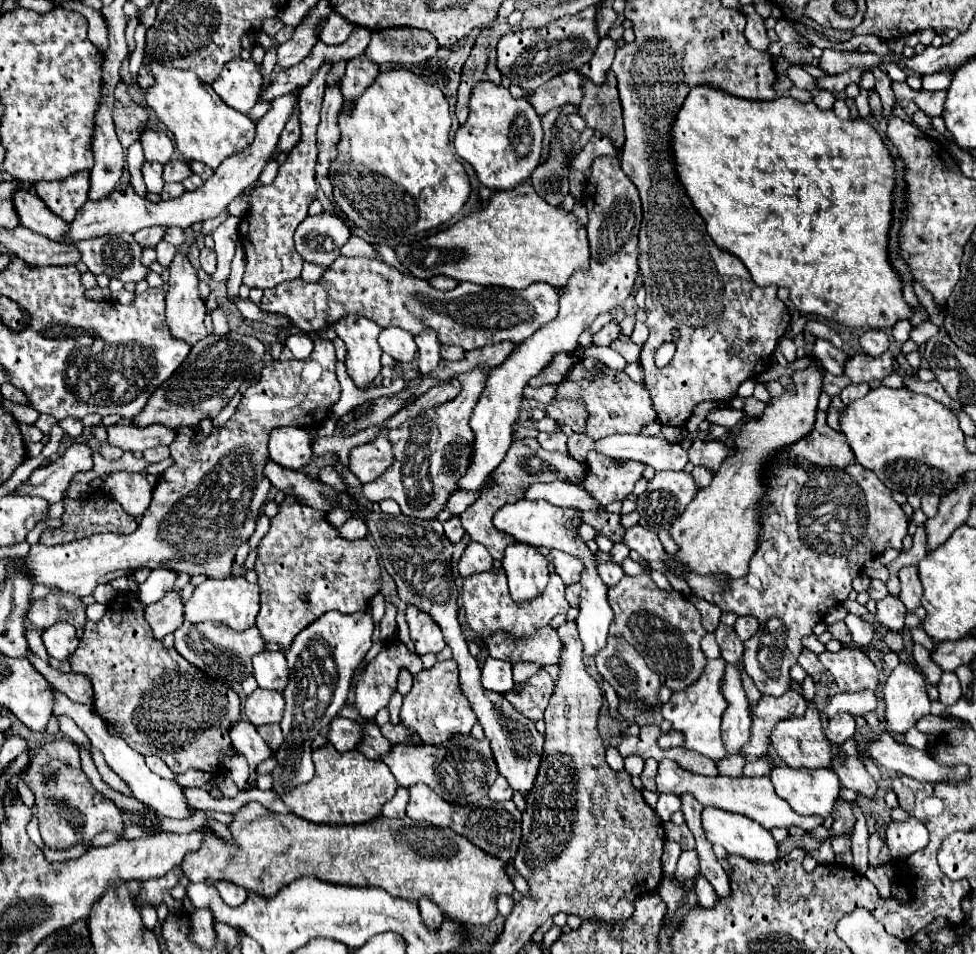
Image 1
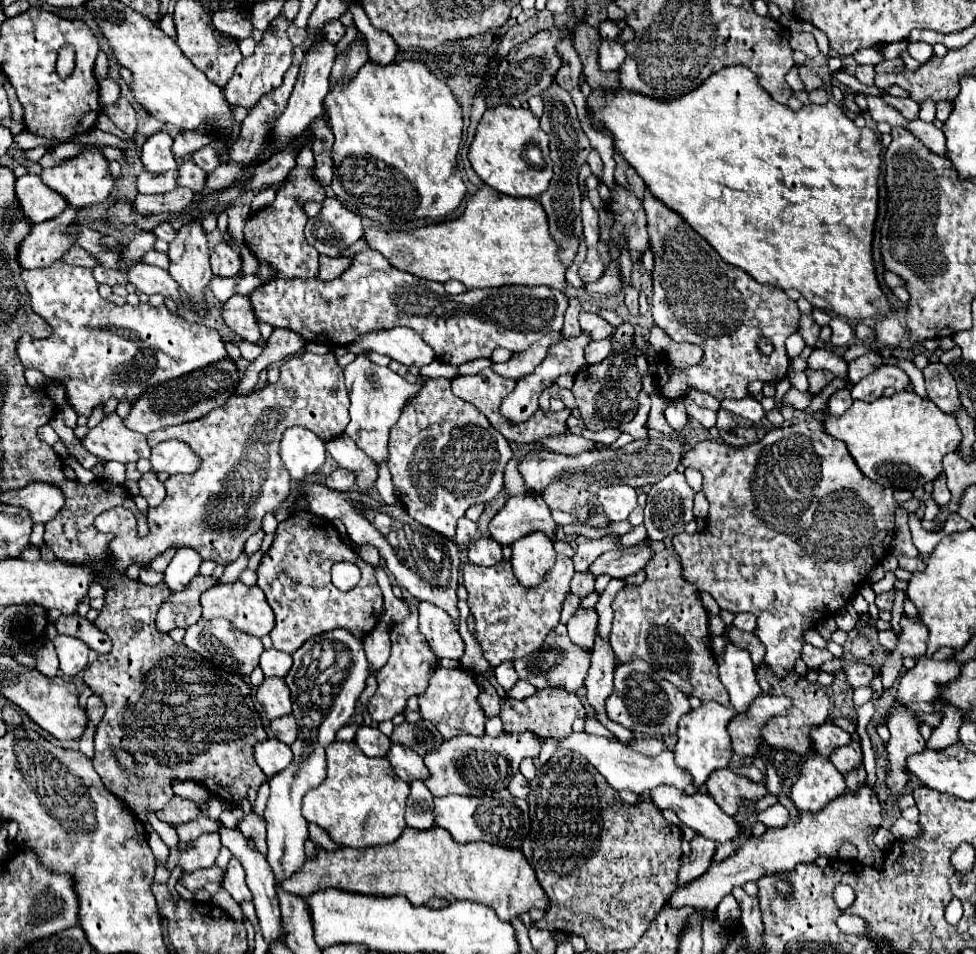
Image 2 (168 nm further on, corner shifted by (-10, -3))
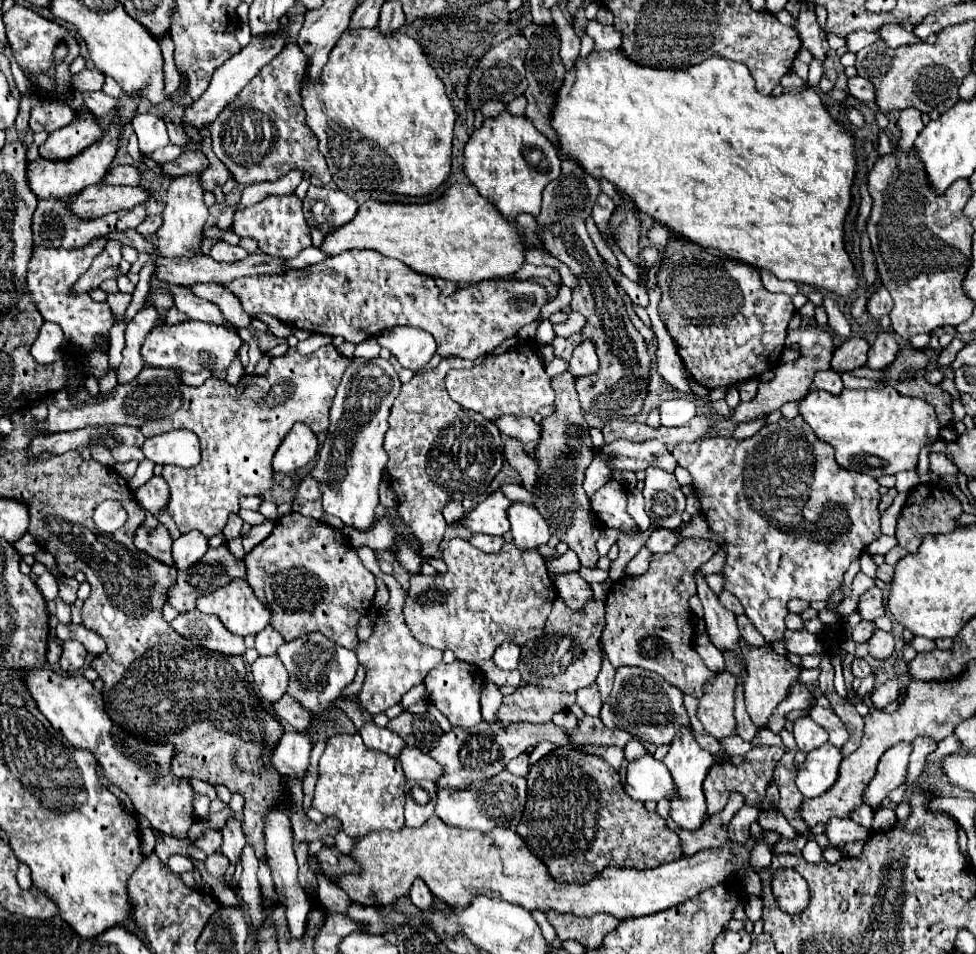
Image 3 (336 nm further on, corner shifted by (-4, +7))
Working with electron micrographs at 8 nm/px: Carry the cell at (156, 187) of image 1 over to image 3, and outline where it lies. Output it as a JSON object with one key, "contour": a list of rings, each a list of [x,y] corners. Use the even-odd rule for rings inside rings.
{"contour":[[[137,114],[131,122],[137,138],[139,138],[139,148],[141,152],[153,152],[157,148],[163,148],[169,144],[167,128],[165,122],[157,114]]]}

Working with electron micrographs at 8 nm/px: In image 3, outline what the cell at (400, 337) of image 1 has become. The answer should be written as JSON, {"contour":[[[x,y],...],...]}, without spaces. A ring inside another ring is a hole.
{"contour":[[[405,326],[391,328],[383,336],[377,336],[377,342],[389,348],[403,368],[409,368],[413,372],[423,368],[437,350],[437,344],[429,332]]]}

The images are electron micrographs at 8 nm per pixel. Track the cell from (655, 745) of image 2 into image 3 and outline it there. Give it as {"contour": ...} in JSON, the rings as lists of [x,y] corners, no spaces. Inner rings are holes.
{"contour":[[[583,716],[577,728],[565,732],[569,736],[569,746],[577,748],[579,744],[605,744],[605,746],[625,746],[631,740],[631,734],[623,730],[607,730],[599,718]]]}

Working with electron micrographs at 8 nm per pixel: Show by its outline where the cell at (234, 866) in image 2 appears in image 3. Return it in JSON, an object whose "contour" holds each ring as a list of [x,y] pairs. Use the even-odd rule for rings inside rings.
{"contour":[[[233,816],[227,818],[227,824],[225,828],[221,830],[223,832],[223,846],[221,846],[221,852],[229,858],[231,864],[237,864],[239,862],[239,854],[245,846],[245,834],[243,834],[243,828],[241,828],[241,822],[235,820]]]}

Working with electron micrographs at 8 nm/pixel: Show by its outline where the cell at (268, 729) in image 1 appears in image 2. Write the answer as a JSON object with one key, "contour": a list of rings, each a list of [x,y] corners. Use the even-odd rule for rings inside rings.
{"contour":[[[283,716],[271,722],[271,730],[275,738],[279,738],[285,744],[293,744],[297,738],[297,722],[293,716]]]}

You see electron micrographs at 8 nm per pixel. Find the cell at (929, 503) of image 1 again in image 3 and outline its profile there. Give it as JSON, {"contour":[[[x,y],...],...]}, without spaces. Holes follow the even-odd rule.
{"contour":[[[933,452],[933,454],[929,454],[929,462],[931,462],[931,470],[933,470],[939,478],[943,478],[943,476],[947,476],[947,474],[951,474],[951,476],[957,474],[957,466],[955,466],[945,454]]]}

